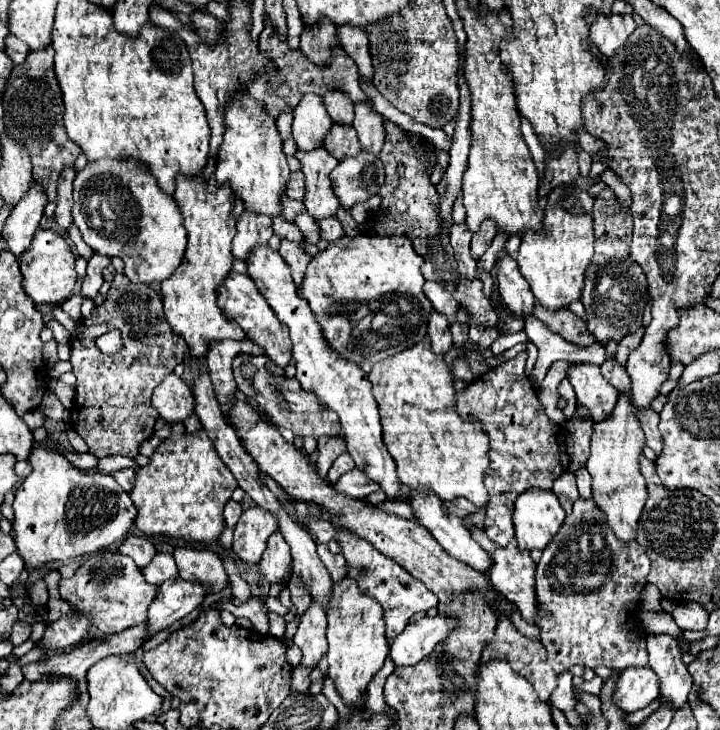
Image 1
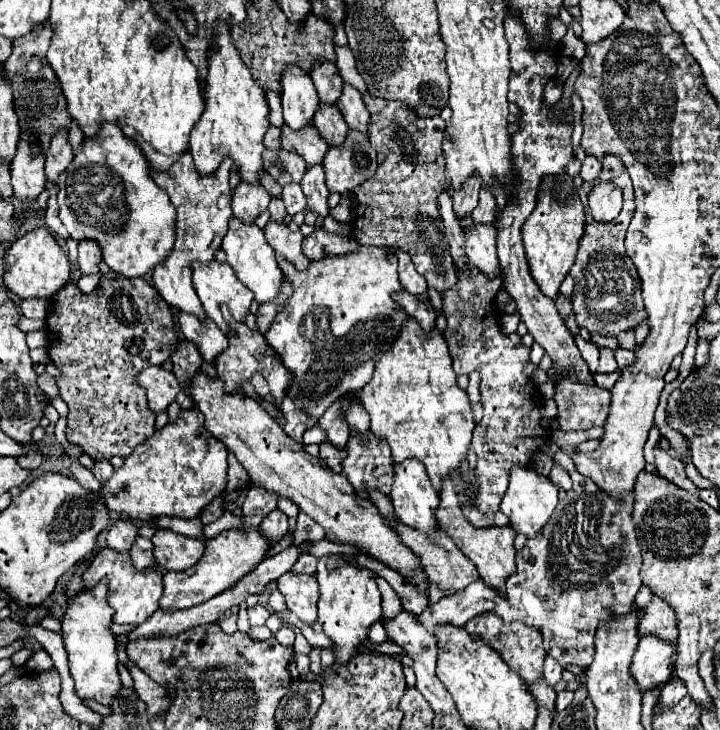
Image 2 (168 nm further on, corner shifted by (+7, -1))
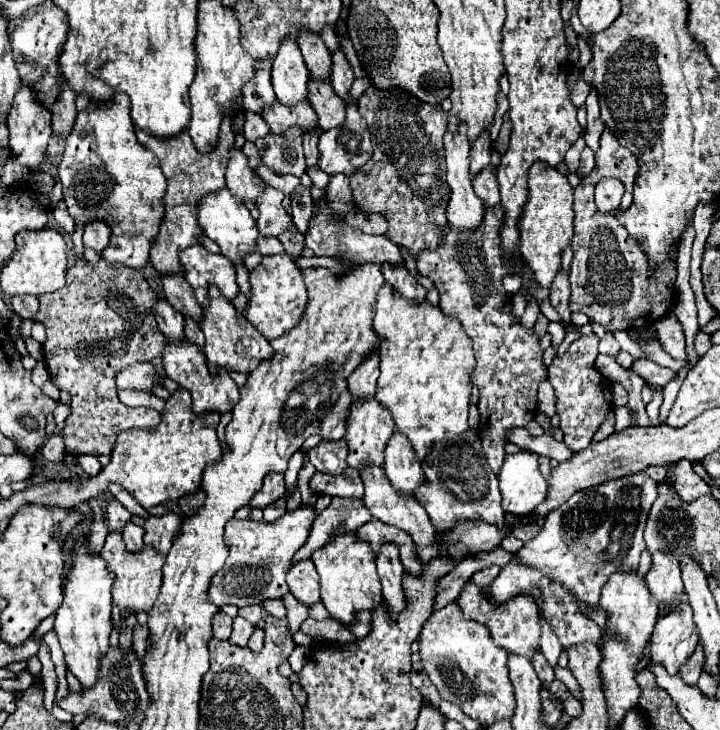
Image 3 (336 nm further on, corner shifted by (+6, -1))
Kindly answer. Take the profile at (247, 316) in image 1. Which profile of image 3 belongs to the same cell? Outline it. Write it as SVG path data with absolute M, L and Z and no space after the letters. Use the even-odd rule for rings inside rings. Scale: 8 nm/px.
M189 246L181 250L179 260L185 270L185 280L193 286L197 302L209 306L209 286L215 284L227 300L239 296L235 266L223 254L209 254L203 246Z

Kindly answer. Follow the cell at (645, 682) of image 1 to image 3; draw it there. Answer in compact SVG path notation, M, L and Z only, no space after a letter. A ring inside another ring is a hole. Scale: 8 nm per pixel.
M687 602L681 608L681 614L667 614L657 620L649 660L653 664L661 664L669 674L677 674L677 670L689 660L689 654L695 650L697 626L693 626L693 612Z

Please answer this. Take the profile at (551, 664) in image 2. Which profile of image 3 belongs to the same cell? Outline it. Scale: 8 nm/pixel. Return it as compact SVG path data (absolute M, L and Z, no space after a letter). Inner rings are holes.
M539 618L539 620L541 620L541 626L543 626L543 632L541 632L541 652L547 658L549 666L555 668L557 660L559 660L559 654L563 650L561 650L561 644L559 644L557 636L553 634L553 630L549 630L549 624L543 622L543 618Z

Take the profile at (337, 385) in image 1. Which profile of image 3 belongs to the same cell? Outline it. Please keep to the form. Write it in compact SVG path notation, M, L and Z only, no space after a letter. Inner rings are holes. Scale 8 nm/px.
M227 188L221 190L221 194L211 194L209 198L205 198L205 202L201 202L199 218L201 226L205 226L205 236L211 238L221 248L221 254L227 256L233 264L243 264L247 254L257 252L257 222L251 218L245 204L237 202L237 198L233 198Z

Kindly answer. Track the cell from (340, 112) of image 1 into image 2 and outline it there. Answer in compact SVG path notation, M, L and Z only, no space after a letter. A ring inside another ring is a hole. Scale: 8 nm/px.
M316 62L310 70L310 78L316 86L316 92L320 96L320 102L336 104L336 100L342 94L342 78L338 74L338 68L334 62Z

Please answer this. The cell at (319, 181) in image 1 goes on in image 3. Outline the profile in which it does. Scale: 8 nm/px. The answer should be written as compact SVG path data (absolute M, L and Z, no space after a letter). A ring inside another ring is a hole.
M273 102L273 106L263 110L263 120L271 126L273 134L285 134L289 128L299 128L301 132L313 132L319 130L317 114L309 106L309 102L299 102L297 106L281 106L279 102Z

